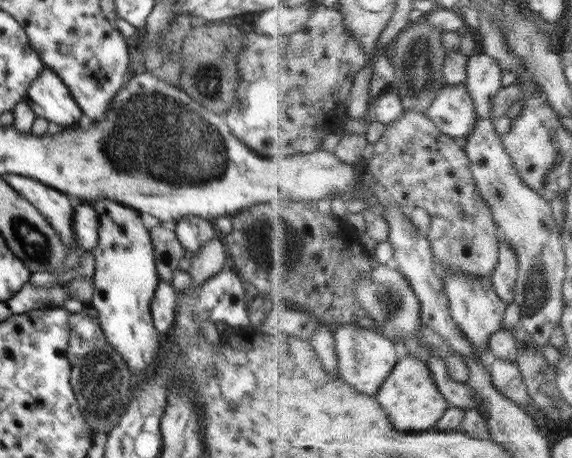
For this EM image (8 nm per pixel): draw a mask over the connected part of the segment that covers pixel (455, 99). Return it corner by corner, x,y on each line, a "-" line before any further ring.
467,83
446,84
429,114
448,135
469,139
479,122
479,111

